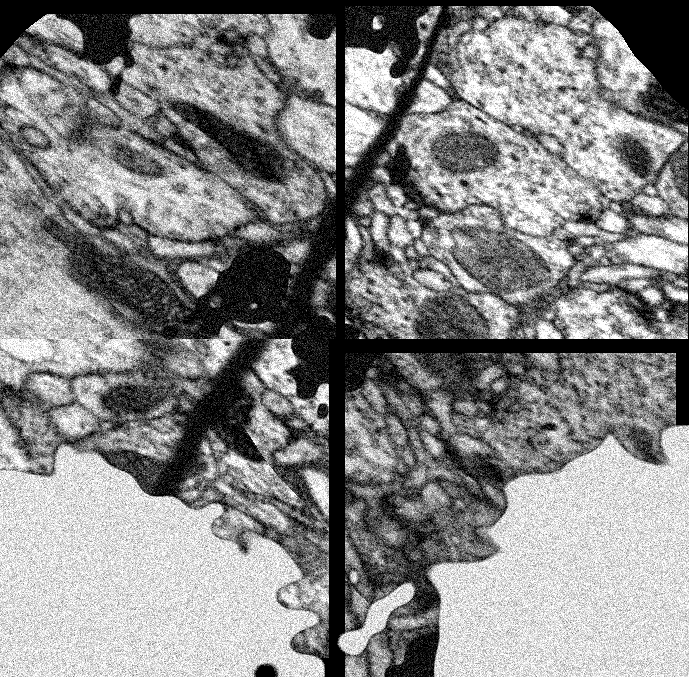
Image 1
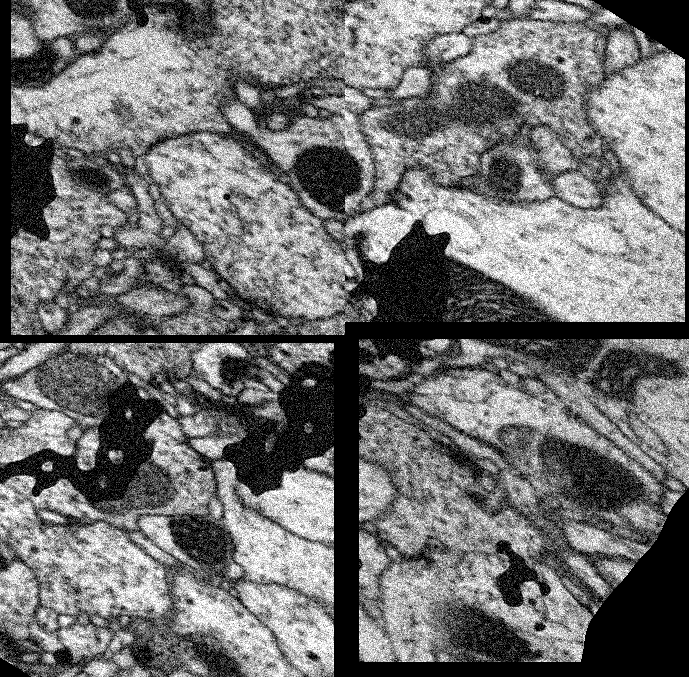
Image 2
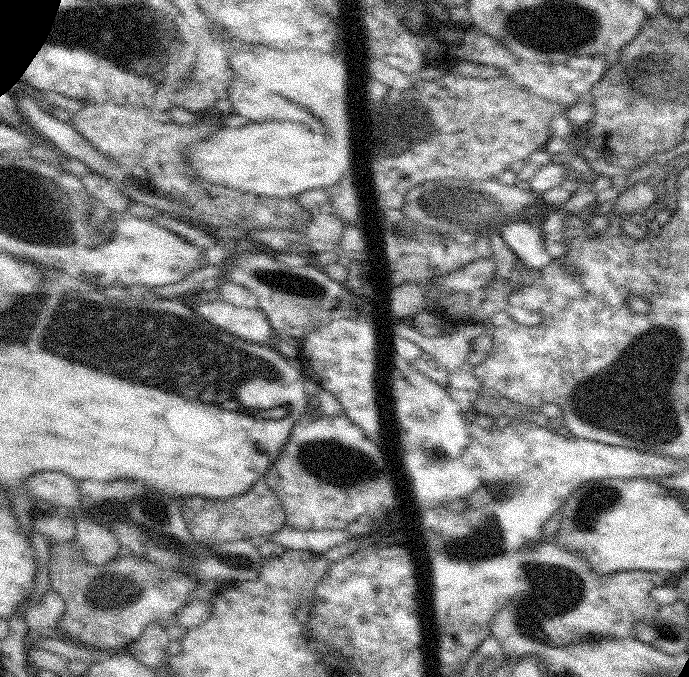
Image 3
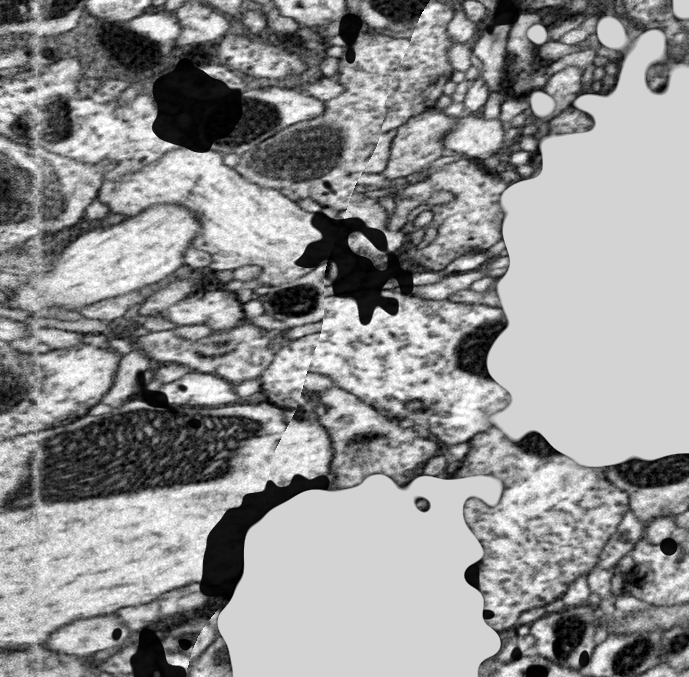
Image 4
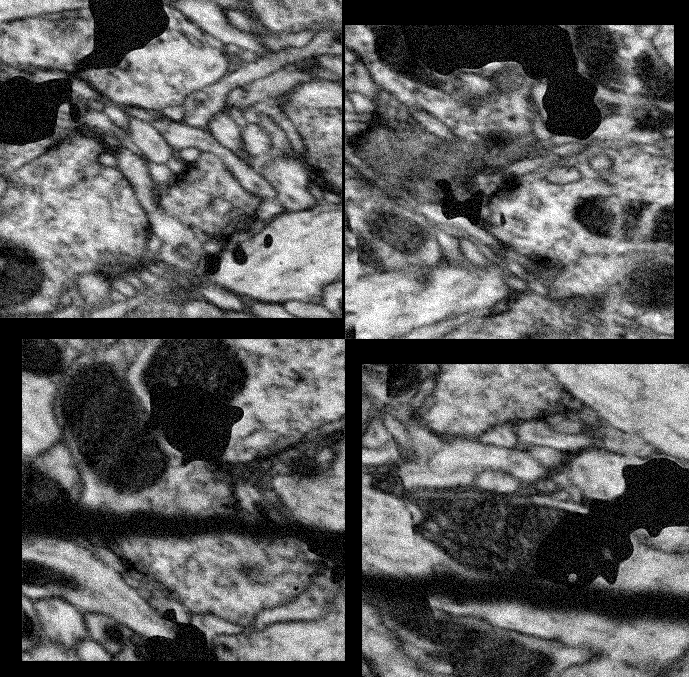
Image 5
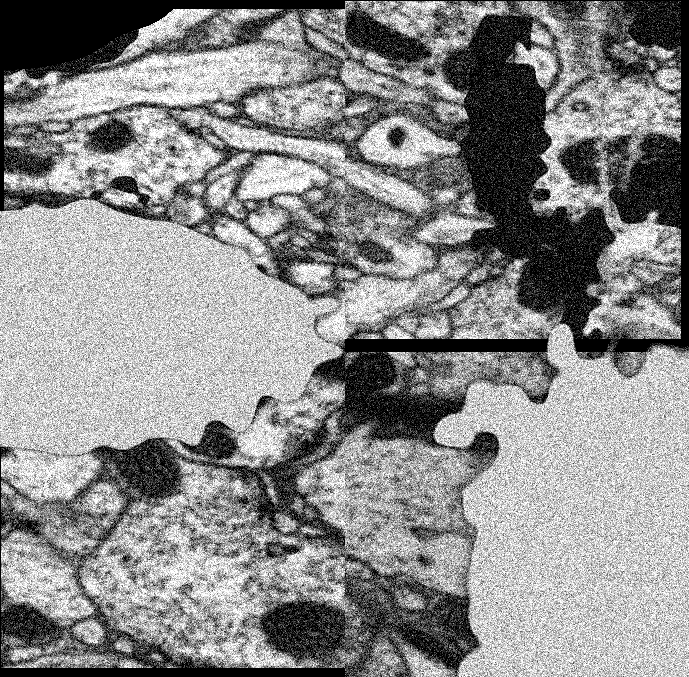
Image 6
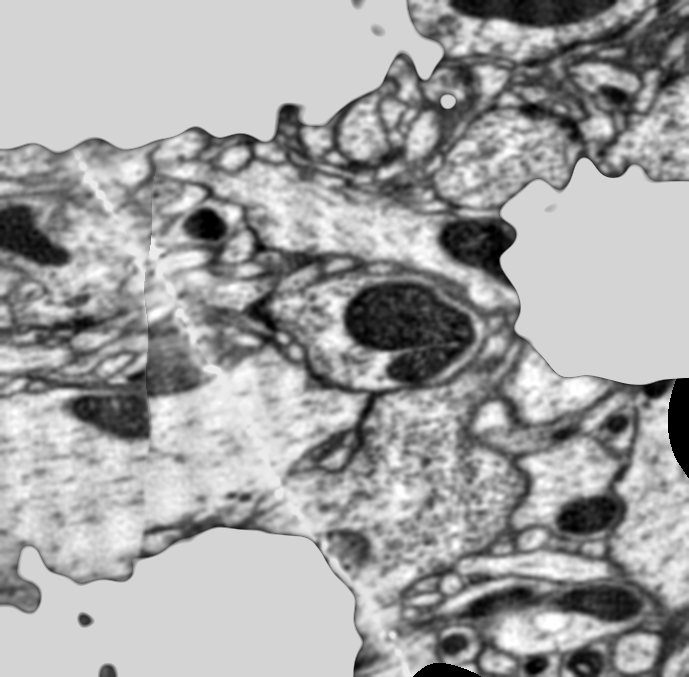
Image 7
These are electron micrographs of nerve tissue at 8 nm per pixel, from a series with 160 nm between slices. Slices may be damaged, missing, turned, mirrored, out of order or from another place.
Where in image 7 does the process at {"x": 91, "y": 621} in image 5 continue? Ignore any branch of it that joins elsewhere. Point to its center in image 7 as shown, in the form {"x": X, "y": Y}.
{"x": 461, "y": 645}

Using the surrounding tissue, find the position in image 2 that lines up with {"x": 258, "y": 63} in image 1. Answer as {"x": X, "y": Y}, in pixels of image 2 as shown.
{"x": 394, "y": 548}

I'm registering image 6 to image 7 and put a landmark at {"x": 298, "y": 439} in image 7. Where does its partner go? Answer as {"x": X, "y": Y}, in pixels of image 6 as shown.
{"x": 328, "y": 505}

